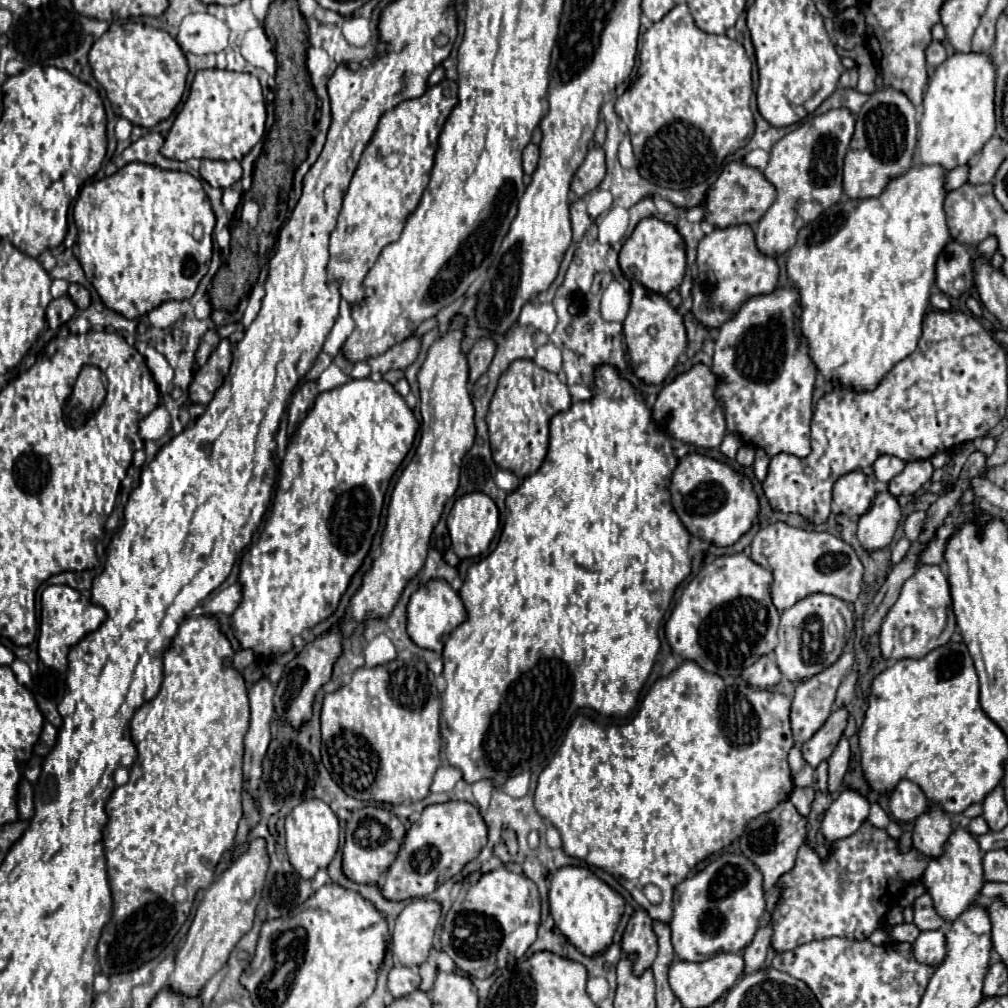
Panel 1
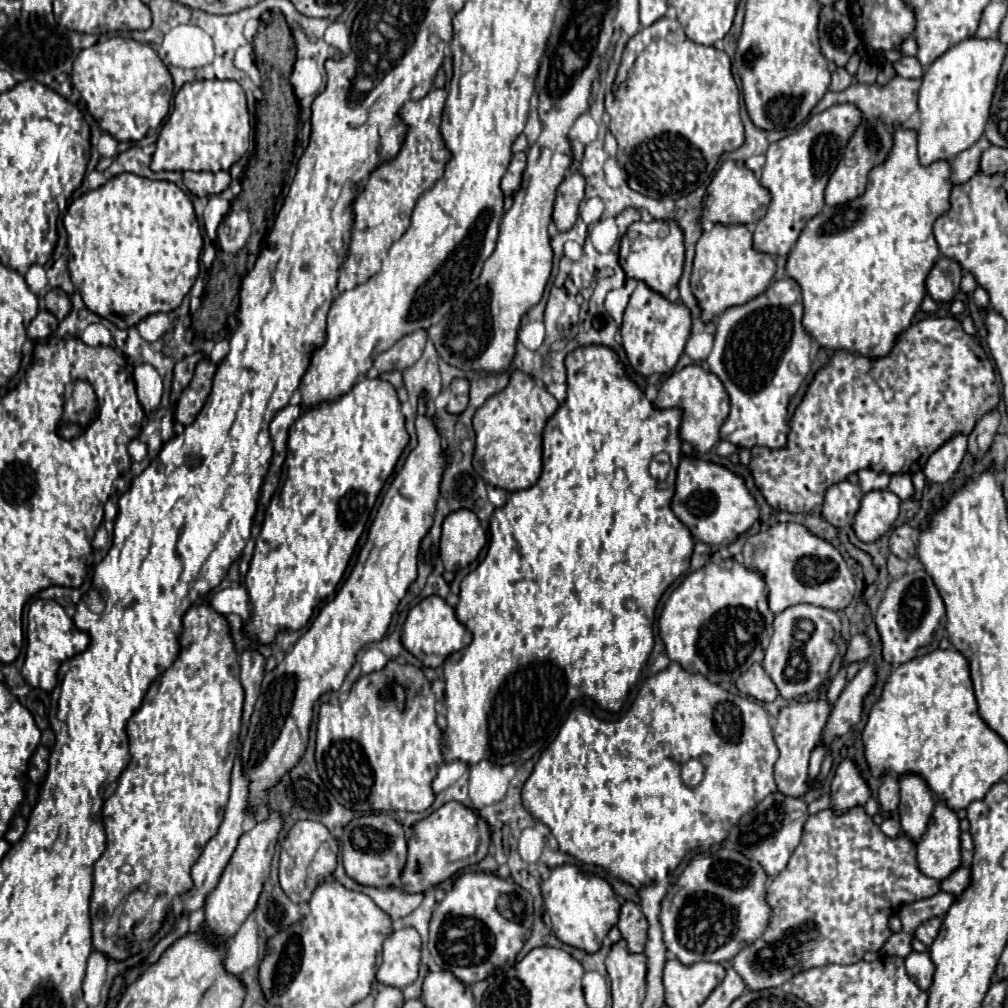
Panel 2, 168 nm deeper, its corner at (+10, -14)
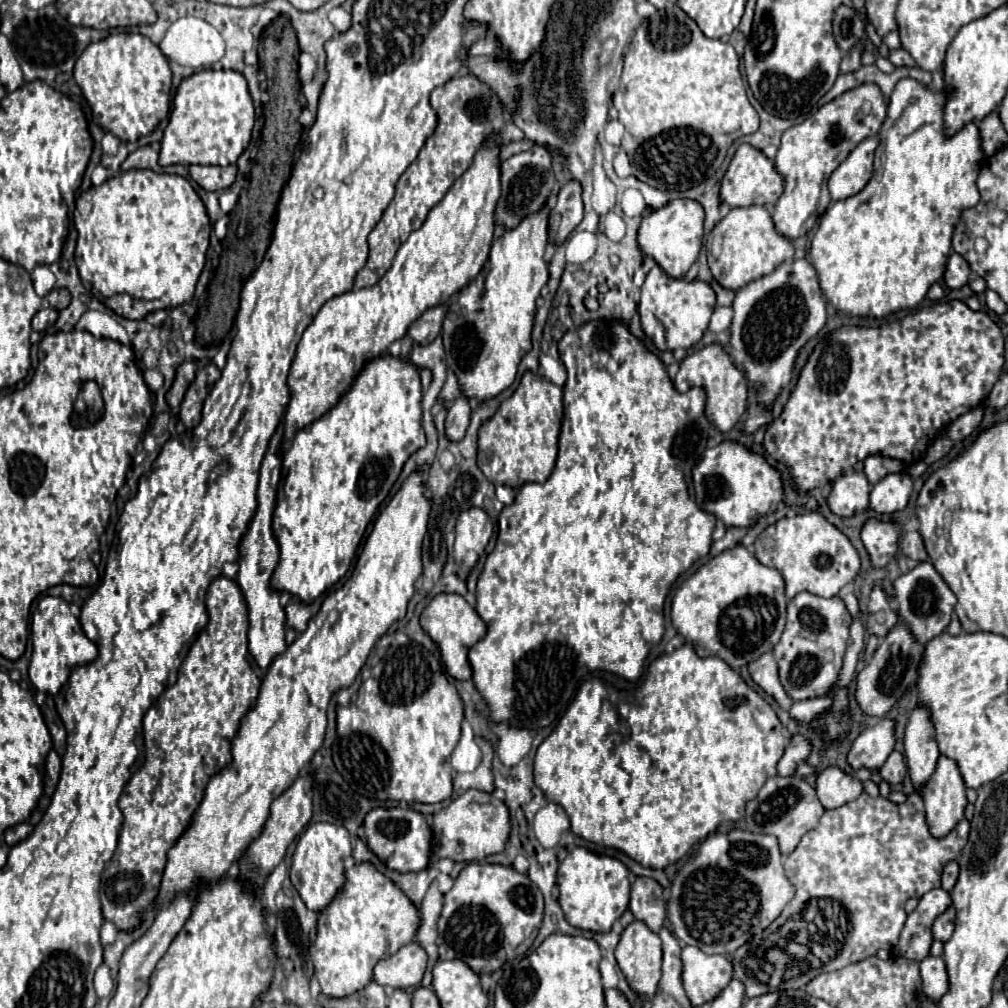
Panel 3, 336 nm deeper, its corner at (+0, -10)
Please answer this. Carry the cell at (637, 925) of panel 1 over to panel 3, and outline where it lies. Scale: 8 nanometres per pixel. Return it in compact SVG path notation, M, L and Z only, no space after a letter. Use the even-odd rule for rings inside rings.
M637 878L631 886L631 902L629 910L633 916L647 924L649 930L659 932L665 920L665 904L663 904L663 890L651 878Z

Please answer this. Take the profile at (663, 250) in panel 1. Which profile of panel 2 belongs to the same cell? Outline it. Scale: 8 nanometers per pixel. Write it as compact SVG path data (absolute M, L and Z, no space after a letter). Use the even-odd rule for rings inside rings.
M639 220L633 222L621 238L621 266L629 278L643 280L655 292L667 296L671 288L677 286L683 264L685 264L685 244L683 232L673 220Z

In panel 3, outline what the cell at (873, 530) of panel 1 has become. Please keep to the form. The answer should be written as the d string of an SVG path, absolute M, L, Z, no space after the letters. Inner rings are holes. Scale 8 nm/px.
M891 474L879 480L871 490L871 510L875 514L893 514L907 506L911 496L911 476L909 474Z

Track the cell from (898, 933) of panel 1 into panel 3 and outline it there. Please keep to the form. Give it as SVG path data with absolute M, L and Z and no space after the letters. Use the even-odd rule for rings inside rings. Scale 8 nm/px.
M937 888L927 892L919 900L919 906L907 916L905 928L901 930L901 938L895 946L895 954L907 956L915 962L923 960L929 954L931 942L933 942L931 924L949 906L951 906L951 896L945 890Z

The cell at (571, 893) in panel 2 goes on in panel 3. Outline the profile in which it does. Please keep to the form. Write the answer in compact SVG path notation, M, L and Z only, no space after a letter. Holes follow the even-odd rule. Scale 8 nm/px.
M573 848L557 872L559 904L571 926L591 932L609 932L613 922L629 906L629 870L615 858L591 854L587 848Z

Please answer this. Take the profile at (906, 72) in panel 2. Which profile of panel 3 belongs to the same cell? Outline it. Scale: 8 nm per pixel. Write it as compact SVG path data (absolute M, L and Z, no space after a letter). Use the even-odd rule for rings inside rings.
M893 50L891 52L891 56L889 56L889 60L895 64L895 66L907 66L907 68L913 68L913 66L917 66L915 64L915 60L913 60L913 56L907 52L907 50Z

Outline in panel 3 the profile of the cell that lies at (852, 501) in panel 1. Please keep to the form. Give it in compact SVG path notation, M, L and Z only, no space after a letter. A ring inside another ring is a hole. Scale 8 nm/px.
M847 472L833 482L827 504L837 516L855 516L869 508L869 492L871 488L865 474Z

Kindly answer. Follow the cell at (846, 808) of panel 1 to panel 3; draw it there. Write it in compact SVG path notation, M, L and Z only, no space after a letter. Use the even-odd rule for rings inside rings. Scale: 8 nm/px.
M883 718L877 726L869 726L857 736L847 754L847 762L853 770L881 770L881 766L893 752L893 744L893 722L889 718Z

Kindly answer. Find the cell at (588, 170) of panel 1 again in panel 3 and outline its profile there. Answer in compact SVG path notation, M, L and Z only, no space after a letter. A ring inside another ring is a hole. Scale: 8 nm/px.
M567 180L559 194L557 194L557 202L555 202L555 212L561 214L561 226L559 232L555 236L555 242L561 244L567 240L567 236L579 226L579 222L583 220L583 200L581 200L581 184L577 180Z

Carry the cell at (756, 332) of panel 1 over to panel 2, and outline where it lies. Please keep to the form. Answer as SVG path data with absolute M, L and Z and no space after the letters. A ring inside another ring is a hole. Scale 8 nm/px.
M793 278L771 282L763 294L741 306L727 308L719 316L715 344L707 362L731 398L731 414L721 426L721 440L737 448L783 448L787 444L787 406L809 372L813 348L813 338L805 332L801 320L803 298Z

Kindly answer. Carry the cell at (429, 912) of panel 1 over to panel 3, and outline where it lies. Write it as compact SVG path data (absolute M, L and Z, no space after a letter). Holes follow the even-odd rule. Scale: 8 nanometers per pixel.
M411 942L391 958L379 960L379 964L373 970L373 980L381 986L393 986L405 990L421 984L425 966L427 966L427 952L419 942Z

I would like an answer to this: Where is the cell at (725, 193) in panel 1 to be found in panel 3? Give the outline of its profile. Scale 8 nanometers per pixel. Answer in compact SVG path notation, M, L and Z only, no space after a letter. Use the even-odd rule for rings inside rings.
M741 144L721 180L721 192L719 192L721 200L727 202L731 208L753 206L753 204L771 208L779 200L781 194L783 194L783 178L775 170L773 162L769 158L765 158L761 150L757 150L749 144Z

